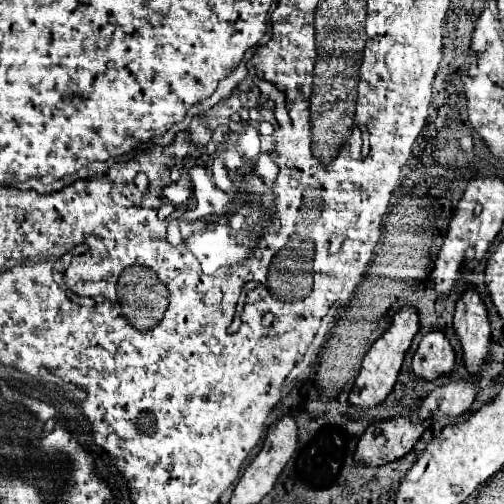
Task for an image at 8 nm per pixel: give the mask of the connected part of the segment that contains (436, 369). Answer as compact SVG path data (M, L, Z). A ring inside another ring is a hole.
M441 331L427 333L411 363L411 373L421 381L435 381L441 375L449 375L455 367L455 353L449 339Z

